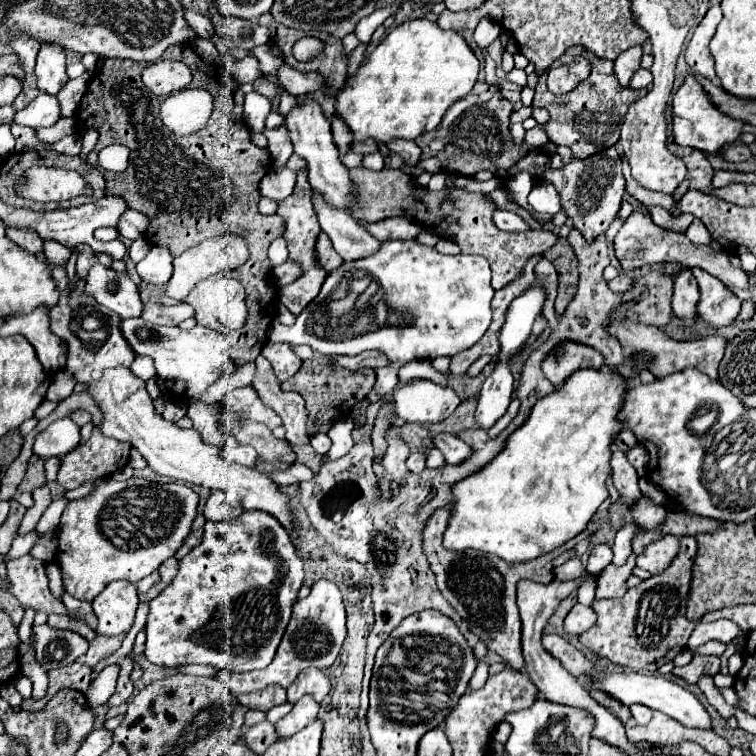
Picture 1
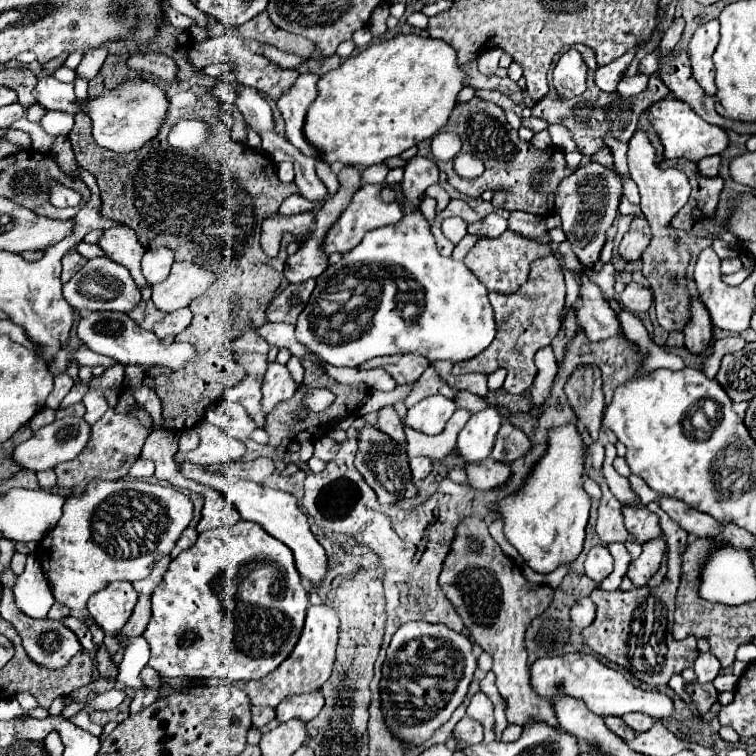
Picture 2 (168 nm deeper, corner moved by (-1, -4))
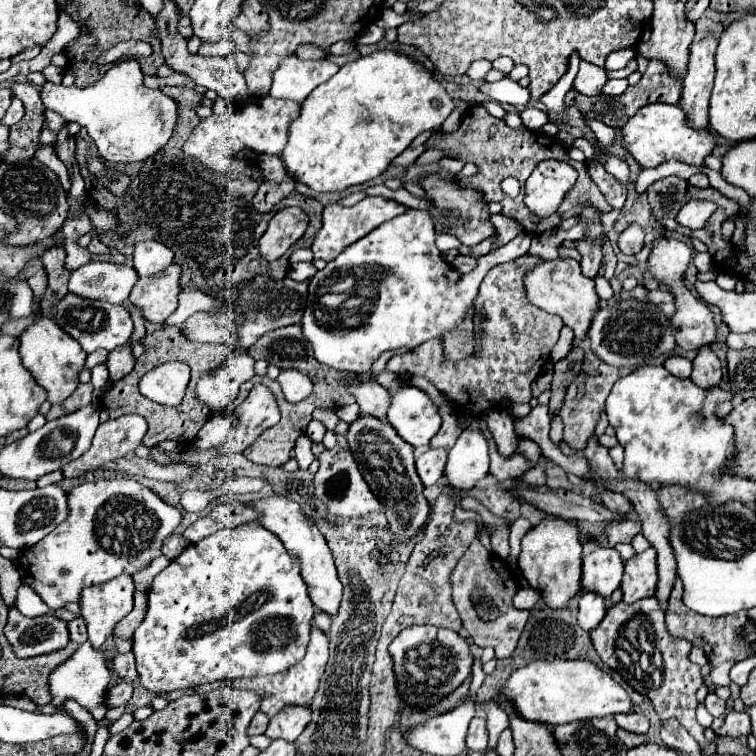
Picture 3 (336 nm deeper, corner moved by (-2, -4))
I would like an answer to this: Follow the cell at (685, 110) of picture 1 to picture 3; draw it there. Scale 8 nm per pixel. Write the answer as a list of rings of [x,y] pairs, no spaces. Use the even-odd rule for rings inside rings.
[[[653,103],[653,105],[645,105],[643,109],[639,109],[635,117],[631,117],[623,125],[621,135],[623,135],[621,145],[625,147],[627,153],[633,155],[633,159],[643,169],[659,167],[661,163],[669,159],[701,167],[703,159],[711,155],[715,147],[715,135],[711,135],[707,129],[699,129],[699,131],[691,129],[681,109],[675,105],[665,105],[665,103]]]

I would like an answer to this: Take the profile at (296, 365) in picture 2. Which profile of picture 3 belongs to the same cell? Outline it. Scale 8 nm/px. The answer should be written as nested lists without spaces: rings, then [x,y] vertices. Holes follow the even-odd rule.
[[[281,371],[279,375],[279,385],[283,389],[283,395],[287,401],[291,403],[297,403],[301,399],[305,399],[311,391],[313,391],[313,383],[307,375],[299,373],[299,371]]]

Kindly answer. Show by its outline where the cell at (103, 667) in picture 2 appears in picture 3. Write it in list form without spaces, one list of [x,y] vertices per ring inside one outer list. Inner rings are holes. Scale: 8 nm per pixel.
[[[119,575],[103,585],[87,587],[81,593],[81,617],[87,623],[89,641],[93,647],[101,647],[113,627],[129,615],[133,609],[133,591],[135,587],[131,575]]]

